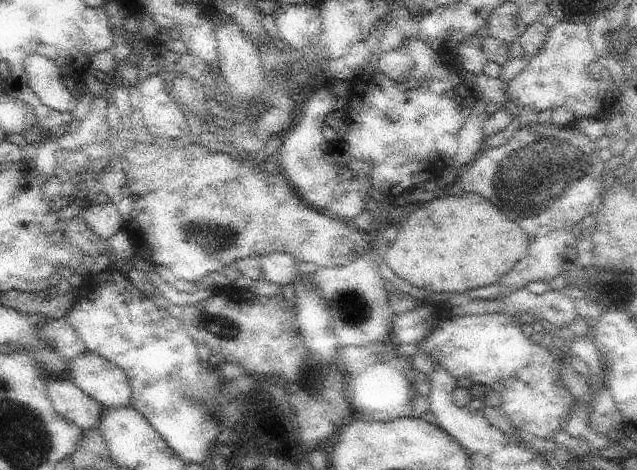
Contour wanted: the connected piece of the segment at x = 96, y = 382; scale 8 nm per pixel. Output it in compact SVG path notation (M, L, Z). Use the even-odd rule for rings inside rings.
M86 350L68 362L72 381L103 407L121 408L131 403L130 380L114 362Z

